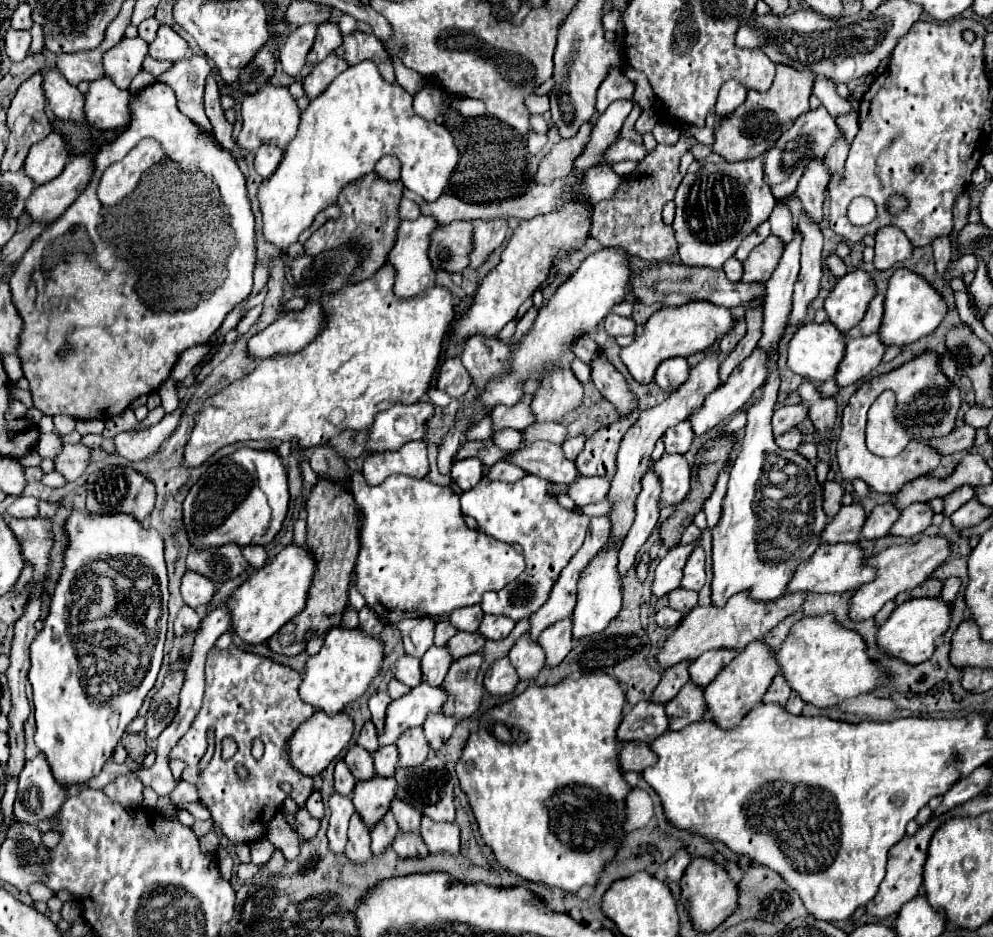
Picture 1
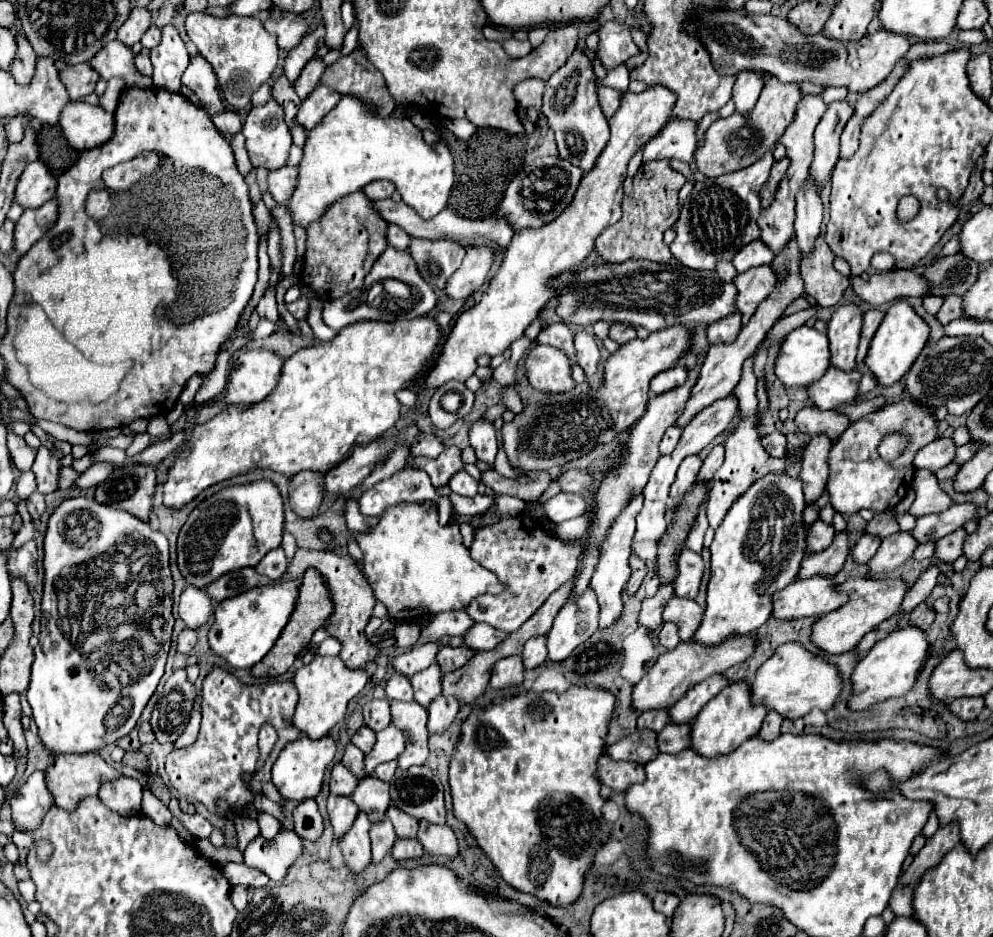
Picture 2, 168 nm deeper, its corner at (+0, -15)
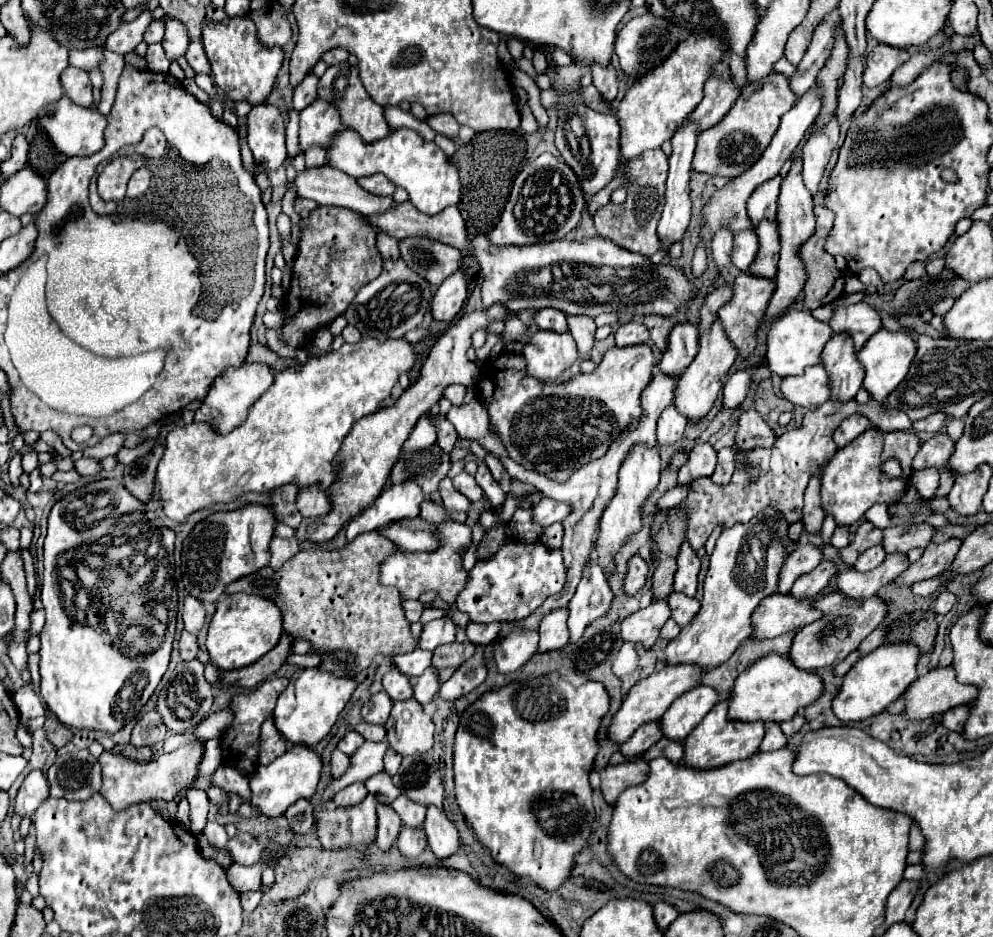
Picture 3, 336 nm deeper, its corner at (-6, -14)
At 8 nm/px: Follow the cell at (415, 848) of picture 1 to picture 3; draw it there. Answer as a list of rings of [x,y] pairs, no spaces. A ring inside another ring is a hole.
[[[404,826],[400,830],[398,848],[400,848],[402,856],[406,856],[406,858],[418,858],[424,852],[426,846],[428,846],[428,842],[426,842],[426,834],[424,834],[422,826],[418,826],[416,830]]]

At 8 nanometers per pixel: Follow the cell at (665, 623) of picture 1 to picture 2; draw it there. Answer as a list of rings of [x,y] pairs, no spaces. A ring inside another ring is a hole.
[[[664,623],[662,629],[660,629],[658,639],[660,639],[660,645],[664,645],[666,649],[674,649],[680,643],[678,627],[674,627],[674,623]]]

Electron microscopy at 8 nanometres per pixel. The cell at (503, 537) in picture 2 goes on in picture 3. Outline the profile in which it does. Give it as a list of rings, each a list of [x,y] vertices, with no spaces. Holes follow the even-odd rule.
[[[508,542],[500,548],[498,554],[484,562],[476,562],[476,566],[468,572],[468,586],[460,590],[456,598],[456,606],[470,616],[472,622],[516,622],[528,618],[548,596],[556,594],[562,590],[566,582],[566,566],[562,562],[562,552],[560,550],[548,550],[544,544],[522,544],[522,542]]]

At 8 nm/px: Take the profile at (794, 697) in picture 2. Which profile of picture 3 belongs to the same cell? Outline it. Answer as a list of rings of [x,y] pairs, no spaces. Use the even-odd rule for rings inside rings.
[[[768,654],[746,668],[734,680],[730,698],[728,698],[728,718],[730,720],[744,720],[744,722],[784,722],[790,720],[796,712],[802,712],[808,704],[812,704],[822,692],[822,680],[816,674],[796,668],[786,656]]]

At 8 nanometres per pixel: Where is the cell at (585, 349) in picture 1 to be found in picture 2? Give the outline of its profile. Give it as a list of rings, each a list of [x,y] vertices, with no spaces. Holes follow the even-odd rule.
[[[554,323],[540,331],[538,343],[552,345],[566,353],[570,365],[576,365],[576,351],[574,351],[574,331],[566,323]]]

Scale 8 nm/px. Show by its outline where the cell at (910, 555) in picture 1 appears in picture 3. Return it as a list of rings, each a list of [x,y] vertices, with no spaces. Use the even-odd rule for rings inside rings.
[[[832,592],[822,598],[816,598],[814,606],[820,608],[822,618],[800,628],[788,652],[788,658],[792,660],[792,664],[796,664],[798,668],[806,672],[834,666],[836,660],[844,660],[850,652],[854,652],[860,646],[860,642],[882,622],[882,618],[888,612],[886,602],[882,602],[878,596],[868,600],[852,600],[852,598],[846,598],[842,592]]]

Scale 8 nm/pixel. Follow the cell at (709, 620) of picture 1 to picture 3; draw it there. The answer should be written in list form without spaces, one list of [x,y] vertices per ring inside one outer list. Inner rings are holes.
[[[680,664],[680,666],[662,666],[662,670],[654,672],[652,676],[636,682],[632,686],[632,690],[628,692],[626,700],[622,702],[620,710],[616,712],[610,728],[608,728],[608,738],[614,744],[624,744],[636,730],[638,726],[646,724],[646,722],[656,722],[662,718],[662,714],[670,708],[670,704],[682,696],[686,690],[694,688],[702,678],[702,670],[696,666],[688,666],[688,664]]]

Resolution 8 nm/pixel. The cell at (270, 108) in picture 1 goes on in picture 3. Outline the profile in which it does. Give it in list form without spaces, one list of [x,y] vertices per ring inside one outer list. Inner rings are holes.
[[[260,104],[248,112],[248,146],[256,164],[266,170],[276,170],[288,160],[286,154],[286,128],[276,106]]]

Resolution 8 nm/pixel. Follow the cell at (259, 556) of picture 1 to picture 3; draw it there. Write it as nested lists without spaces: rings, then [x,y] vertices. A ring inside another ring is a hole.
[[[272,538],[270,540],[270,546],[268,546],[268,550],[270,550],[270,566],[274,568],[274,570],[280,570],[282,568],[282,564],[286,562],[286,560],[290,560],[298,550],[300,550],[300,544],[298,544],[298,540],[296,538],[290,538],[290,540],[284,540],[284,538]]]

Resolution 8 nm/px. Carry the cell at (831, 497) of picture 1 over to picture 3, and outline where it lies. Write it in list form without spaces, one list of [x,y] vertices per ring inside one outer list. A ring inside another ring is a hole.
[[[810,544],[806,546],[798,546],[784,562],[784,570],[780,572],[780,586],[778,592],[780,594],[788,594],[790,588],[794,586],[796,578],[802,576],[804,572],[812,572],[812,568],[820,562],[822,552]]]

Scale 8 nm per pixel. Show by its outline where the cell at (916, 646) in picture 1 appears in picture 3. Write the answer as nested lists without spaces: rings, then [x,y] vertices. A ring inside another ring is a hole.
[[[886,644],[876,648],[874,652],[862,656],[850,672],[844,676],[842,686],[832,700],[832,710],[838,720],[842,722],[858,722],[870,716],[880,714],[888,704],[898,700],[904,690],[918,678],[916,676],[916,662],[918,662],[918,650],[912,644],[900,646],[900,644]]]

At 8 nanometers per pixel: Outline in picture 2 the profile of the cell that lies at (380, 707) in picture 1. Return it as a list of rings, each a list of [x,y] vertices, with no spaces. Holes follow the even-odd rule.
[[[372,699],[364,705],[364,721],[366,725],[378,733],[382,731],[386,725],[390,725],[390,707],[388,707],[388,699]]]

